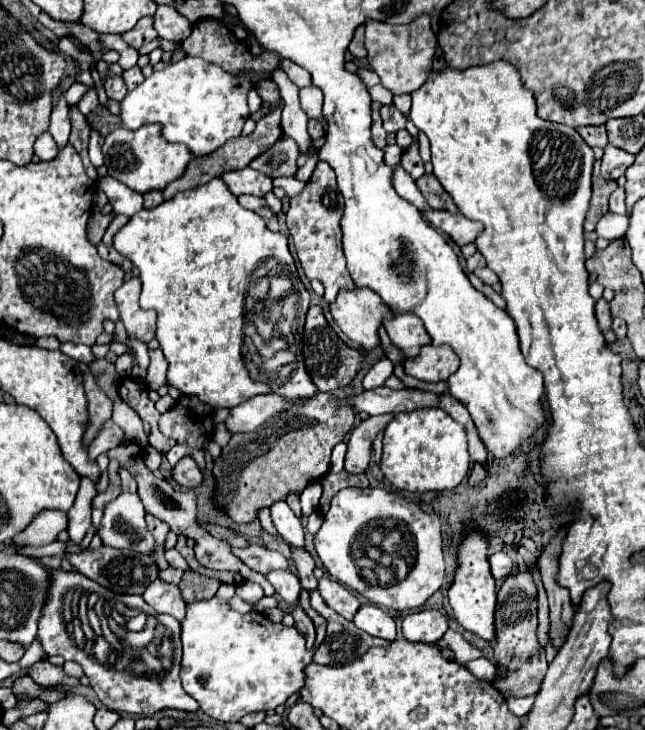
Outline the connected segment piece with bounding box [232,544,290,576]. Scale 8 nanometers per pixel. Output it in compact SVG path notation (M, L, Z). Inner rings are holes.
M250 544L248 548L232 548L232 552L246 564L250 566L252 570L260 572L260 574L268 574L272 570L286 570L290 568L288 566L288 560L278 552L278 550L268 550L266 546L260 546L260 544Z

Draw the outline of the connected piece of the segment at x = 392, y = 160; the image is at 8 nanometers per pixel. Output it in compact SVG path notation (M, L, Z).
M396 144L384 148L384 164L396 166L396 164L400 164L400 156L402 156L402 150Z

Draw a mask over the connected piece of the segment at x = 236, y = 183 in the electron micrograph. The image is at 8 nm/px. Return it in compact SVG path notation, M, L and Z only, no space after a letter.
M250 166L234 170L234 172L224 172L220 178L226 182L230 192L236 196L240 196L240 194L264 196L266 192L272 190L272 178L262 172L252 170Z

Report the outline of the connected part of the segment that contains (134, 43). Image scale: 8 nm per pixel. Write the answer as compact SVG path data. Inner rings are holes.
M146 16L146 18L138 20L138 24L136 24L132 30L128 30L128 32L124 32L124 34L120 34L120 36L124 38L126 44L130 44L132 48L138 50L140 46L148 44L150 40L154 40L154 38L158 36L153 27L153 17Z

